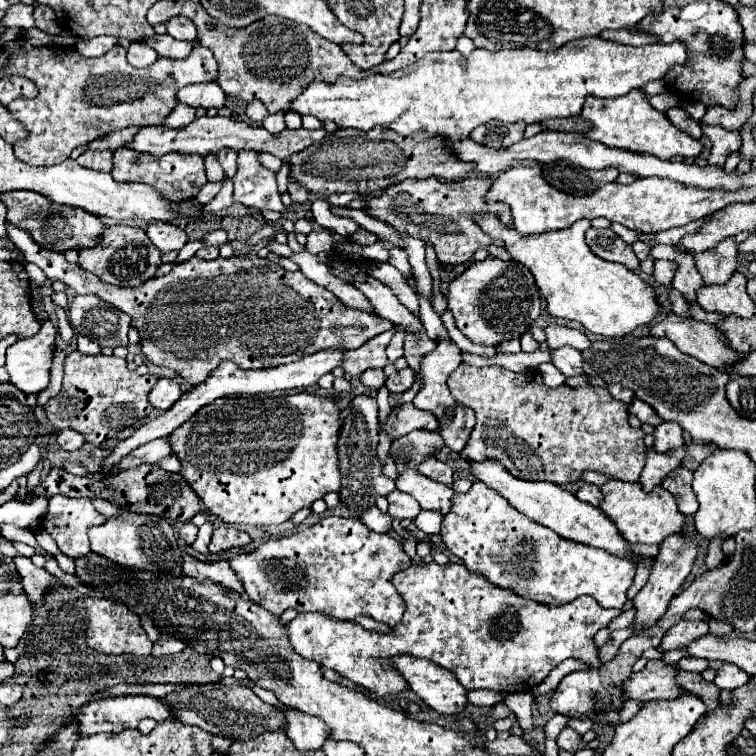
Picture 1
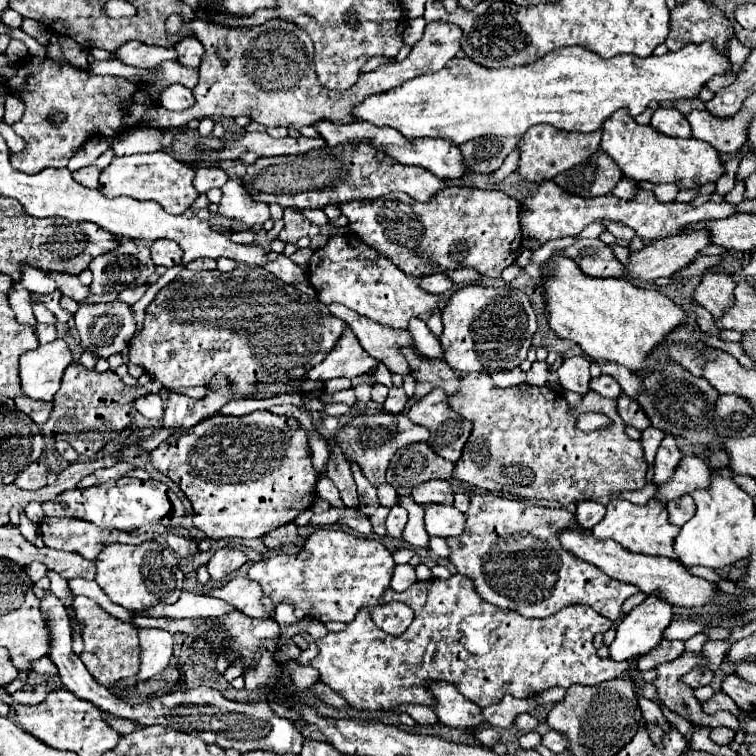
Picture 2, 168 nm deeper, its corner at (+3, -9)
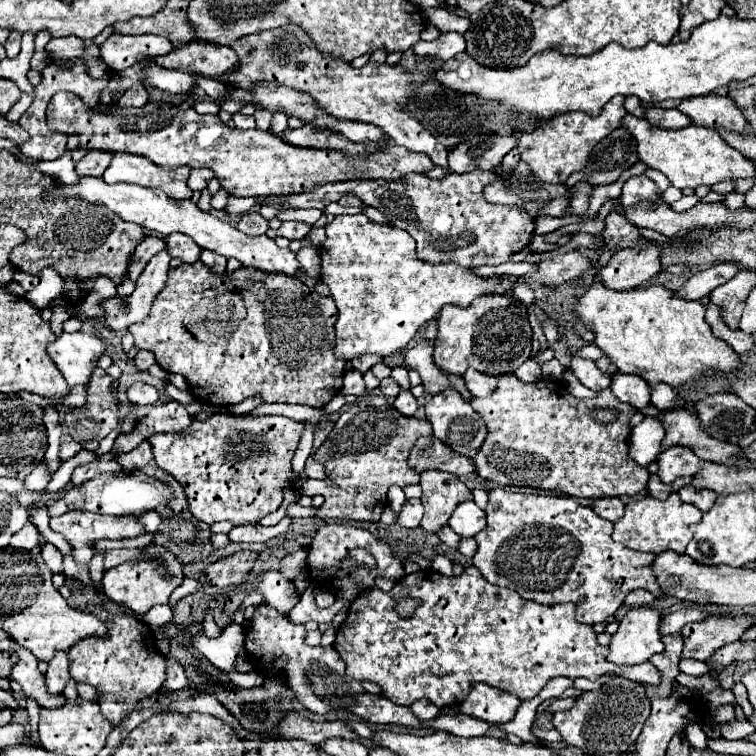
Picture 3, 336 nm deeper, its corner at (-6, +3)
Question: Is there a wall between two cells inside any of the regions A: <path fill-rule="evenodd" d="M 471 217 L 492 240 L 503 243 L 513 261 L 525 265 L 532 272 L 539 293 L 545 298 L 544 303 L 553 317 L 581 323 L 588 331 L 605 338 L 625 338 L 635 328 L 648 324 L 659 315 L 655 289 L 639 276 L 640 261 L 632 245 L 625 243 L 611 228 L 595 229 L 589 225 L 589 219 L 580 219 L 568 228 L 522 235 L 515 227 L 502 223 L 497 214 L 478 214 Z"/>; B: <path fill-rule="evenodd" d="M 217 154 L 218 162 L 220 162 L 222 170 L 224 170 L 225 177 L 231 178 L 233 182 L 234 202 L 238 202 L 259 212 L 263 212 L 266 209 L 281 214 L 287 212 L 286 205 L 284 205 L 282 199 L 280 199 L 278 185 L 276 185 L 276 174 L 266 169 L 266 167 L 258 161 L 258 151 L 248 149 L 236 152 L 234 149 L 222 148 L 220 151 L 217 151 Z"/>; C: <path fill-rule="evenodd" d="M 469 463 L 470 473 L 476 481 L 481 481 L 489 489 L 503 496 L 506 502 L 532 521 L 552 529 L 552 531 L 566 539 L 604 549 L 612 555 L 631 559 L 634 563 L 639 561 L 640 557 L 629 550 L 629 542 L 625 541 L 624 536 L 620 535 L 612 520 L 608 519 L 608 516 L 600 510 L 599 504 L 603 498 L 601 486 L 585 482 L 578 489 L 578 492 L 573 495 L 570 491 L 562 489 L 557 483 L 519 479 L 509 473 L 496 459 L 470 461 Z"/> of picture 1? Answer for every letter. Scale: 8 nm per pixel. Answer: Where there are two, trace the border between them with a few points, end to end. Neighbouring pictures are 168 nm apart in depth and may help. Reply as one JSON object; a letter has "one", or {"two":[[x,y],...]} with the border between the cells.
{"A":{"two":[[589,225],[584,240],[594,254],[606,260],[620,262],[637,271]]},"B":{"two":[[238,152],[236,155],[236,172],[230,177]]},"C":{"two":[[575,494],[581,500],[589,502],[593,506],[598,506]]}}

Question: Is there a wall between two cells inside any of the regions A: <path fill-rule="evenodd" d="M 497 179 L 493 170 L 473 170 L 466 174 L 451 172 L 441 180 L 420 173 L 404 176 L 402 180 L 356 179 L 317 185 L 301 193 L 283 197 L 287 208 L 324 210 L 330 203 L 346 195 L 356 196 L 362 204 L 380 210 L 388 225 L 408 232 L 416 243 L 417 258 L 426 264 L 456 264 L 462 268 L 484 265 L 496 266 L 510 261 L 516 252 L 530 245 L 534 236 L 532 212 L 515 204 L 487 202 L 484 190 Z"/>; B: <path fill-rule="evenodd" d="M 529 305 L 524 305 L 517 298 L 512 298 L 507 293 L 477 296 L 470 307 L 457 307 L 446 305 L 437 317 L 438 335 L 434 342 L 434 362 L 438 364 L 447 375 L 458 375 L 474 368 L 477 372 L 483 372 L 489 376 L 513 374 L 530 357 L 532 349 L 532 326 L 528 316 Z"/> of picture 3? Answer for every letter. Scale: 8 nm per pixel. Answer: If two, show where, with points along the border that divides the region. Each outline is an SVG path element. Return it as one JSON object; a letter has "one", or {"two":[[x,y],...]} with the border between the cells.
{"A":"one","B":"one"}

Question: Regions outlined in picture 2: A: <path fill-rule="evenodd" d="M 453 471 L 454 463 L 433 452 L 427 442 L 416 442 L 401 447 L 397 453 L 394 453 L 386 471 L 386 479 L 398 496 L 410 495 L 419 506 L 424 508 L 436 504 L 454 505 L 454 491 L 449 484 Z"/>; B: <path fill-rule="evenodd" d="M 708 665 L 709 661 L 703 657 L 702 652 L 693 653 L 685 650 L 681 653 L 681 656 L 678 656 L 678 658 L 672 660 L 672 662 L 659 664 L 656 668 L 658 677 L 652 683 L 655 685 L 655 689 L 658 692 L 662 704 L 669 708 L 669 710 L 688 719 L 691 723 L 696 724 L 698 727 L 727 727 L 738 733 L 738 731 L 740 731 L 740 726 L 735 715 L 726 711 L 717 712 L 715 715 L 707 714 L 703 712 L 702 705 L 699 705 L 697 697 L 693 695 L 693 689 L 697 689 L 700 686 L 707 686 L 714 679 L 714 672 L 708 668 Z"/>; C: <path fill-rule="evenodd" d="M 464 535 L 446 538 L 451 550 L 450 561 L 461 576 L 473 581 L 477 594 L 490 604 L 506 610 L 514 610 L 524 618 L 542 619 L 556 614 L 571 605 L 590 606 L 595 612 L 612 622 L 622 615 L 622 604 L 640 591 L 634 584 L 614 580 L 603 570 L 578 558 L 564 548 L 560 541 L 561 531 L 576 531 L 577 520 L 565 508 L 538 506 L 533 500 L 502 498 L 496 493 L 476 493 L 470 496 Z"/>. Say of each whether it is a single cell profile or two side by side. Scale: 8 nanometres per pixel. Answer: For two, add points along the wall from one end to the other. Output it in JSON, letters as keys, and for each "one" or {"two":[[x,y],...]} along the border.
{"A":{"two":[[448,481],[444,479],[429,479],[417,485],[410,494]]},"B":{"two":[[707,667],[692,669],[680,678],[692,689]]},"C":"one"}

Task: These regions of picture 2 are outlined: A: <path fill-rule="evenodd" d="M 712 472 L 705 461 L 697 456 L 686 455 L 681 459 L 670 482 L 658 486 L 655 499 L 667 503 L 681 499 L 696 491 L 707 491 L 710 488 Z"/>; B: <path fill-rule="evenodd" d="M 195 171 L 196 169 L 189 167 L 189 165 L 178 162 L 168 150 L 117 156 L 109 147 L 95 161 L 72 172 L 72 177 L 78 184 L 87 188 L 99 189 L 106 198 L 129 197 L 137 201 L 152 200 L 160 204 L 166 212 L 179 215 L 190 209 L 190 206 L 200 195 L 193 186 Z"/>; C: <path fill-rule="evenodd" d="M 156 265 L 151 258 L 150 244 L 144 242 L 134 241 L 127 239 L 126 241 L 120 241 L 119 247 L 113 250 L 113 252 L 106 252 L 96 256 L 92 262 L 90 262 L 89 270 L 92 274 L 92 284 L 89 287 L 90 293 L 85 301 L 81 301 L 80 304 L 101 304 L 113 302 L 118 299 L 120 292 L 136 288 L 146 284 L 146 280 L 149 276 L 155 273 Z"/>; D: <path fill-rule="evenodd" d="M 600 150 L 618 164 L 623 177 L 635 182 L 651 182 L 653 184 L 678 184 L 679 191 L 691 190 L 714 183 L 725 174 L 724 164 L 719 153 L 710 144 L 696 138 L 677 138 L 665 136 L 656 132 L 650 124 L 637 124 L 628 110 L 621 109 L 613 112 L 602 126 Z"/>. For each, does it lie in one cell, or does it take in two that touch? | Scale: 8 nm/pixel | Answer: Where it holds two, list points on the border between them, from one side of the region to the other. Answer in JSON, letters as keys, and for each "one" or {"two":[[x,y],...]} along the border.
{"A":"one","B":{"two":[[114,155],[98,176],[98,188]]},"C":"one","D":"one"}

